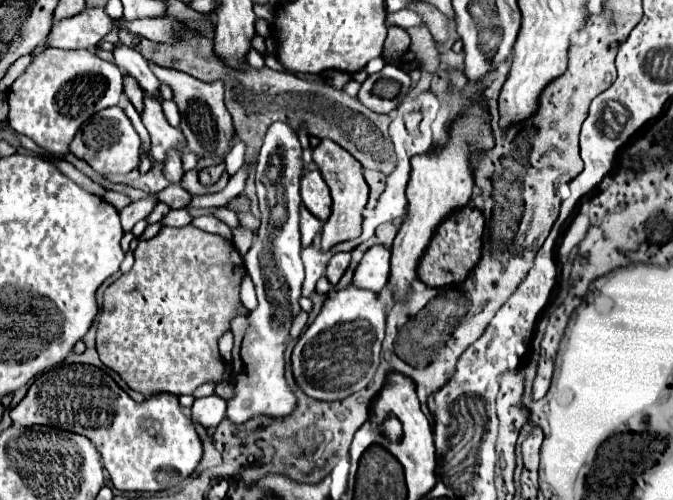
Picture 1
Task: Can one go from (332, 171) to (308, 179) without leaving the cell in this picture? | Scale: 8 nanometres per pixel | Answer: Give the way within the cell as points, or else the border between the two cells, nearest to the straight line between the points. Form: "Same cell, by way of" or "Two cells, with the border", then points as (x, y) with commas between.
Two cells, with the border (318, 170), (322, 173), (333, 200), (331, 214), (328, 220), (324, 221)

